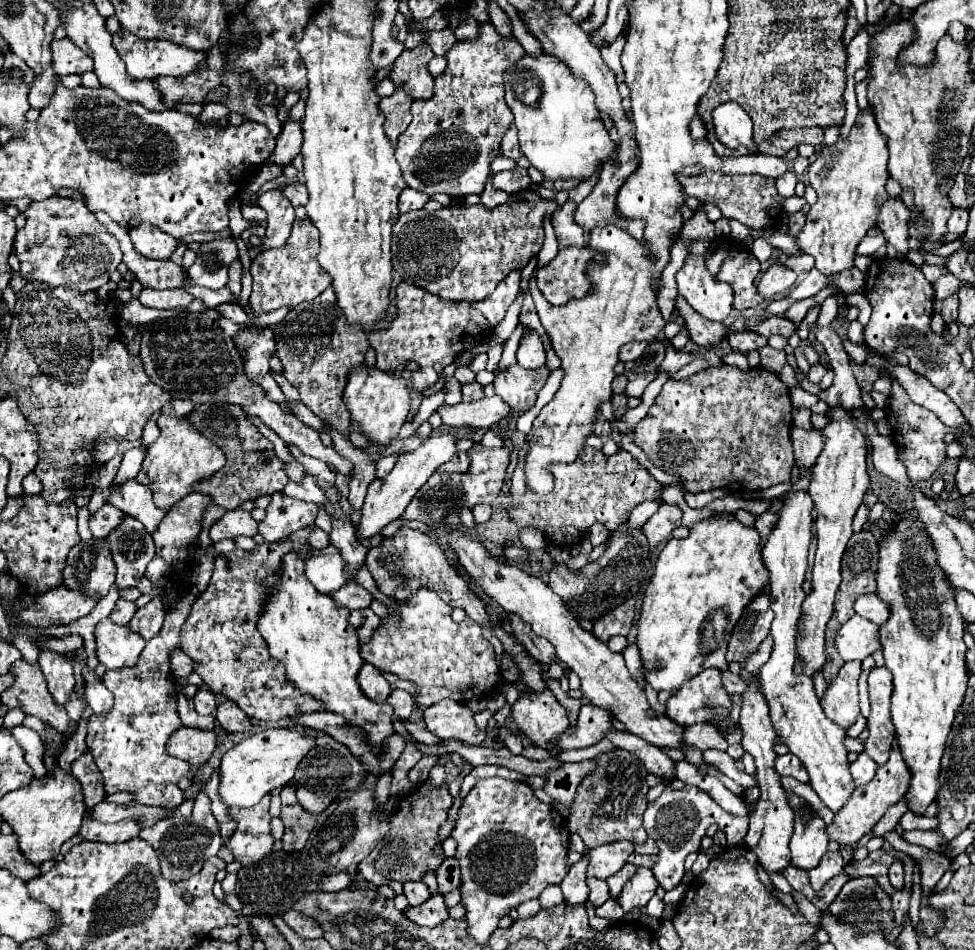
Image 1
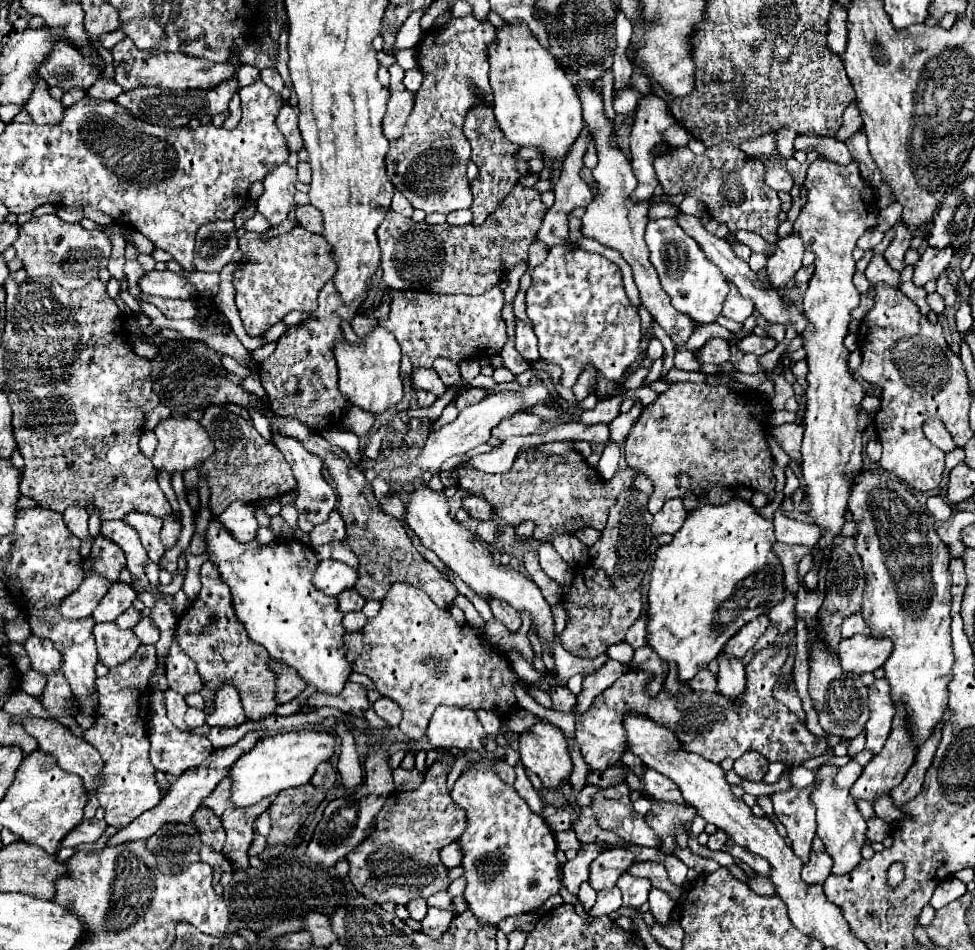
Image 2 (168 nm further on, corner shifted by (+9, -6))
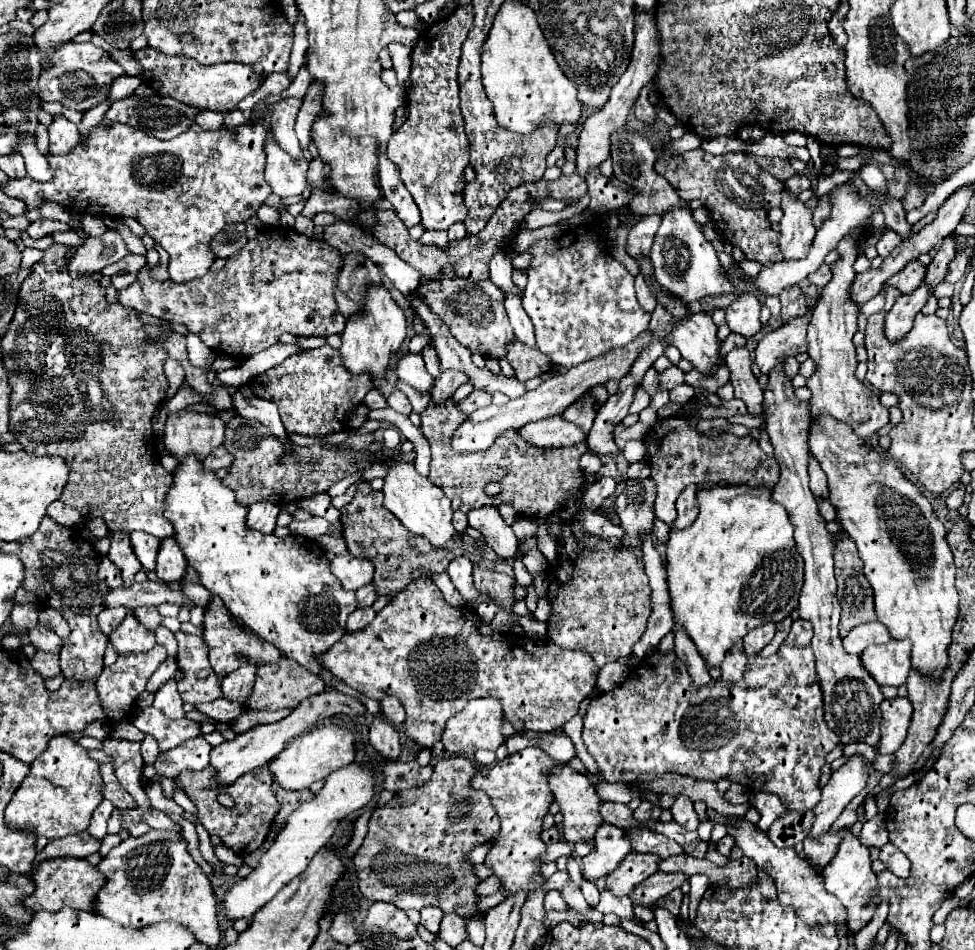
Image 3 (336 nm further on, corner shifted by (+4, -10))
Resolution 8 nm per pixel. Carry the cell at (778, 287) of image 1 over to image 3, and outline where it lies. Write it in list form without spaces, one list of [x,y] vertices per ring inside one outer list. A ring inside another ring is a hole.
[[[786,188],[782,192],[782,220],[780,220],[780,250],[784,254],[784,260],[798,260],[802,256],[806,256],[806,252],[810,250],[810,244],[814,240],[816,228],[812,222],[812,208],[808,208],[802,200],[798,200],[796,194],[790,194]]]

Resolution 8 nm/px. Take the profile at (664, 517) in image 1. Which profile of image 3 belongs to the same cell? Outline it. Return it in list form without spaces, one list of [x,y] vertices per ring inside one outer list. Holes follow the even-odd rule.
[[[690,484],[676,500],[676,510],[678,510],[678,518],[674,522],[674,528],[688,528],[696,516],[698,516],[698,500],[696,500],[696,492],[698,486]]]

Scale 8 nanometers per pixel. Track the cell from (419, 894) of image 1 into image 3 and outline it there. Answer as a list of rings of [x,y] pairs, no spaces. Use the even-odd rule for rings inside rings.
[[[428,906],[428,908],[422,908],[422,910],[420,910],[420,914],[422,914],[420,924],[422,924],[426,930],[430,930],[432,934],[438,934],[438,932],[440,932],[440,922],[442,922],[444,912],[442,912],[440,908]]]

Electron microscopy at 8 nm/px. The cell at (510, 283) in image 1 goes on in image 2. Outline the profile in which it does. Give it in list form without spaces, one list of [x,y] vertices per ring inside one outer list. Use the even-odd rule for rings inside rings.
[[[491,288],[481,296],[429,296],[425,292],[391,290],[389,314],[381,320],[371,320],[357,314],[351,320],[355,334],[361,338],[371,332],[373,326],[391,330],[401,346],[401,352],[411,358],[415,368],[433,368],[437,358],[451,362],[463,362],[471,358],[495,356],[507,342],[507,326],[501,316],[503,290]]]

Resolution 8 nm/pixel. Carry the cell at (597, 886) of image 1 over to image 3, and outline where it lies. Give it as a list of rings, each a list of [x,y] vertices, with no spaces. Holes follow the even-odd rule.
[[[582,880],[582,886],[580,886],[580,888],[582,888],[582,894],[584,894],[586,902],[588,902],[590,906],[596,906],[598,900],[600,900],[600,892],[598,892],[596,884],[590,882],[590,880]]]

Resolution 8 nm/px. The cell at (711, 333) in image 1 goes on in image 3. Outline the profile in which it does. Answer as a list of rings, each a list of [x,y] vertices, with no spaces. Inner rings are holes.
[[[738,346],[726,354],[726,364],[732,372],[730,382],[734,386],[736,398],[748,406],[750,416],[764,416],[762,396],[764,390],[758,384],[758,378],[752,374],[752,360],[746,346]]]

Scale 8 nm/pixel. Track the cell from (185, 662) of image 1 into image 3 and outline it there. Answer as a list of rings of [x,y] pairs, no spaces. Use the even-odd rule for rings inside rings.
[[[132,532],[130,540],[132,540],[132,548],[134,548],[138,560],[142,562],[142,568],[154,570],[160,540],[156,536],[150,536],[150,534],[144,534],[144,532]]]

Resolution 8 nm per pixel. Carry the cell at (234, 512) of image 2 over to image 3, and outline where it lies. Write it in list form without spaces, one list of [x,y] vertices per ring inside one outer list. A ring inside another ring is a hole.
[[[256,502],[250,506],[250,514],[248,514],[248,526],[262,532],[262,534],[272,534],[276,528],[276,520],[280,514],[280,506],[278,504],[270,504],[270,502]]]

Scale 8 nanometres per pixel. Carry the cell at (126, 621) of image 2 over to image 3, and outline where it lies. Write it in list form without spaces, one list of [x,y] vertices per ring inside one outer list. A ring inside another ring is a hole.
[[[136,608],[134,614],[140,620],[140,624],[144,624],[148,630],[154,630],[156,626],[162,624],[162,616],[156,608]]]

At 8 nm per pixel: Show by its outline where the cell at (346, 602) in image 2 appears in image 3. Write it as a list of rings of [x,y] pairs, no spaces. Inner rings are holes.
[[[366,584],[362,588],[356,590],[356,596],[358,596],[358,606],[364,608],[364,606],[372,606],[374,600],[376,600],[376,592],[374,592],[374,586],[372,584]]]

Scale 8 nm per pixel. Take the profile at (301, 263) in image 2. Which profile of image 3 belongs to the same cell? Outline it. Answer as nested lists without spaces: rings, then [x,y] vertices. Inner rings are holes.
[[[262,228],[256,238],[248,240],[248,244],[230,256],[222,270],[208,272],[198,280],[190,280],[186,284],[176,284],[172,280],[156,280],[150,272],[150,266],[144,266],[138,272],[138,280],[124,290],[118,290],[118,302],[126,308],[132,308],[142,314],[150,314],[158,320],[186,324],[188,330],[200,340],[220,352],[234,358],[248,358],[276,344],[284,332],[292,332],[296,336],[330,336],[340,334],[344,330],[346,318],[336,306],[332,284],[342,268],[340,252],[328,246],[326,242],[318,242],[306,238],[296,230],[286,228]]]

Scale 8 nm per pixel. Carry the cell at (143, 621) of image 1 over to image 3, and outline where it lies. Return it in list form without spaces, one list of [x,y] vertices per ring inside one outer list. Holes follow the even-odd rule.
[[[164,626],[156,628],[154,632],[156,632],[156,642],[158,642],[158,644],[162,644],[162,646],[168,650],[168,654],[174,658],[174,656],[176,656],[176,652],[178,652],[178,644],[176,644],[174,634],[172,634],[168,628],[164,628]]]

